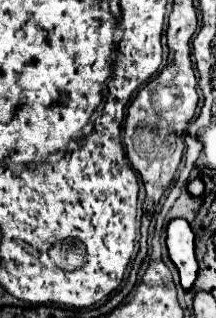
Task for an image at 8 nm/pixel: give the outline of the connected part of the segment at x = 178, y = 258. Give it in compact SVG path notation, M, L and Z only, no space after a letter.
M171 220L167 226L167 250L169 258L179 270L181 286L189 290L197 276L197 260L195 260L195 246L193 246L193 230L187 220Z

